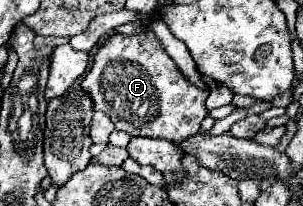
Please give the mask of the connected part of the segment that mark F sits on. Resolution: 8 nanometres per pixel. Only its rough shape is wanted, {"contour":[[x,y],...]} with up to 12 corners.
{"contour":[[147,27],[109,37],[81,89],[133,137],[201,131],[197,91]]}

